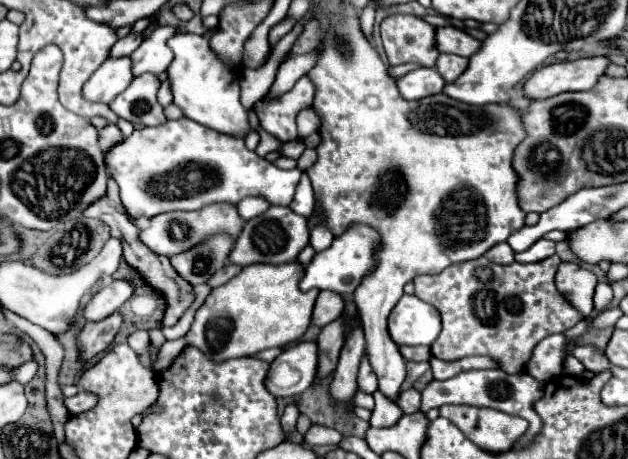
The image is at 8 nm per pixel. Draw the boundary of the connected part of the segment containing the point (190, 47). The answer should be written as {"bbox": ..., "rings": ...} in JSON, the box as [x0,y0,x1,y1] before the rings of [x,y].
{"bbox":[168,32,252,138],"rings":[[[180,32],[168,40],[168,46],[174,52],[174,62],[172,66],[168,66],[174,104],[178,104],[190,120],[202,126],[208,126],[228,136],[244,138],[252,128],[248,122],[248,112],[240,104],[238,74],[228,70],[228,66],[210,50],[208,40],[202,36]]]}

